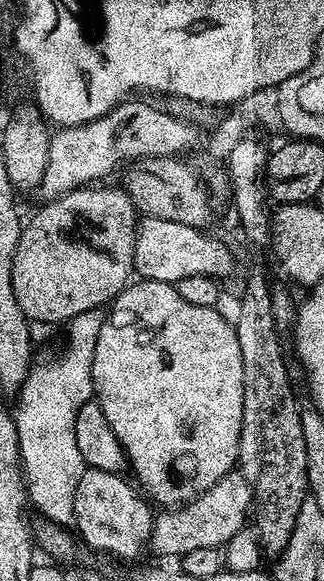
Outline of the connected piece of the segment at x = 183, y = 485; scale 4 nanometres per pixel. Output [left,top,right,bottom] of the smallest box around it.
[94,280,243,508]

